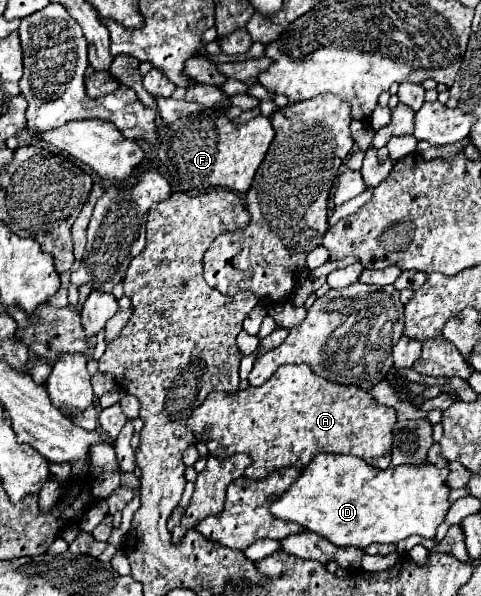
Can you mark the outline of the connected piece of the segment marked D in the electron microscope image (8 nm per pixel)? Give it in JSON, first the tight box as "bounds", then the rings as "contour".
{"bounds":[271,453,451,549],"contour":[[[319,453],[313,461],[303,469],[301,477],[281,495],[273,505],[271,513],[277,519],[299,523],[301,527],[327,537],[333,545],[339,547],[359,547],[365,549],[371,543],[399,543],[409,535],[421,537],[435,537],[437,527],[445,521],[445,515],[451,507],[449,503],[449,485],[447,485],[449,467],[437,467],[433,463],[417,465],[397,465],[387,469],[375,469],[367,465],[363,459],[353,455],[333,455],[333,453]]]}

